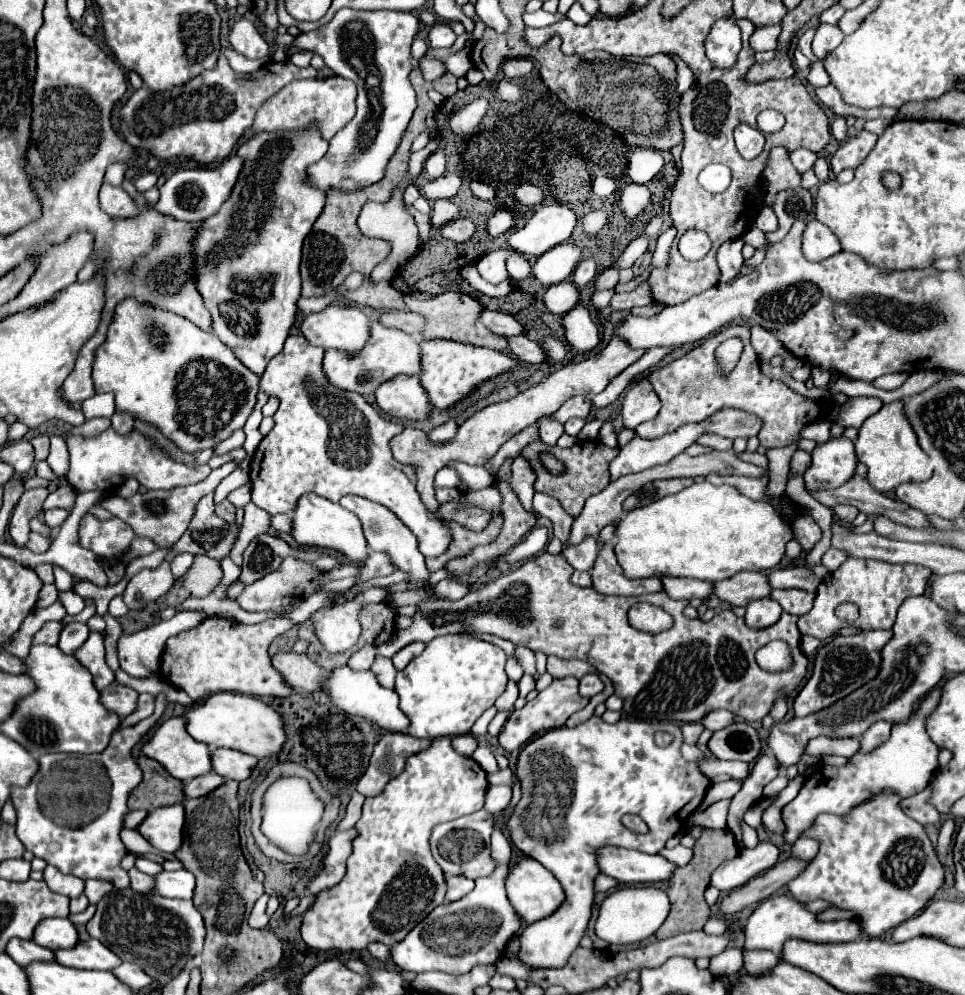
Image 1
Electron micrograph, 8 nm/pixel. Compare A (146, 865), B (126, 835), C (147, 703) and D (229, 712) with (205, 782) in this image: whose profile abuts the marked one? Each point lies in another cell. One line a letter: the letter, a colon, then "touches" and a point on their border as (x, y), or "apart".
A: apart
B: apart
C: apart
D: apart

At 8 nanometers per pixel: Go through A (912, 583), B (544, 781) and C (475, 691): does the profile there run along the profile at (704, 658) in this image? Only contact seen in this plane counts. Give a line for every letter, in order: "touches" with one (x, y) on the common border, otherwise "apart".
A: touches (798, 626)
B: touches (652, 720)
C: touches (448, 634)

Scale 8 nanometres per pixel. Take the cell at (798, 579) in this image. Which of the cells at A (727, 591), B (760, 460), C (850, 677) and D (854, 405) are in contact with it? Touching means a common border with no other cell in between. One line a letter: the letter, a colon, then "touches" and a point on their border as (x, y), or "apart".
A: touches (768, 580)
B: apart
C: apart
D: apart

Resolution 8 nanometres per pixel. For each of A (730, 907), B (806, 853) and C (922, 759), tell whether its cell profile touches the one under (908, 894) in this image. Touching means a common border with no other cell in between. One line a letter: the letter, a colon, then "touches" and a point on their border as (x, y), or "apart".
A: touches (799, 875)
B: touches (817, 842)
C: touches (851, 809)

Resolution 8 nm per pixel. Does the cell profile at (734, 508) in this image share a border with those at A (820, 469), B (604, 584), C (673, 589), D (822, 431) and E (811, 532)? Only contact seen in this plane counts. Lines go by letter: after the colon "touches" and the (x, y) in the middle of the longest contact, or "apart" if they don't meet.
A: apart
B: touches (624, 572)
C: touches (686, 578)
D: apart
E: touches (791, 531)

